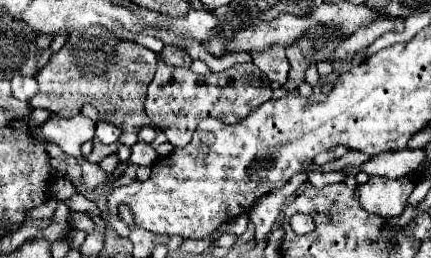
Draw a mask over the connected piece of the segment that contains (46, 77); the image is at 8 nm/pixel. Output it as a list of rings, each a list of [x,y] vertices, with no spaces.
[[[93,28],[89,38],[69,38],[65,46],[51,56],[47,66],[35,76],[39,82],[39,92],[29,100],[31,108],[45,108],[59,116],[77,116],[81,106],[91,102],[99,118],[111,122],[121,132],[139,134],[141,128],[151,126],[155,130],[157,124],[151,124],[145,114],[145,96],[147,88],[157,70],[157,54],[139,46],[129,44],[119,38],[113,38],[109,30]]]

